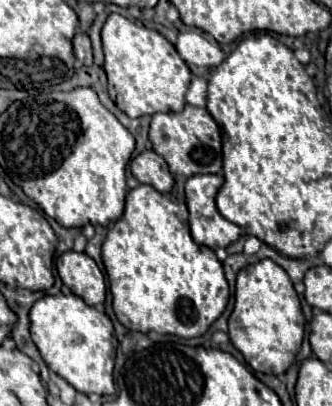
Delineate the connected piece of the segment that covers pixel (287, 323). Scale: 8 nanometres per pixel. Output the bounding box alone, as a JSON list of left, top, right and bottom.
[227,259,305,375]

